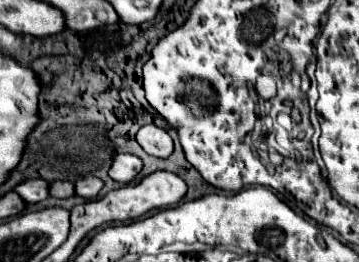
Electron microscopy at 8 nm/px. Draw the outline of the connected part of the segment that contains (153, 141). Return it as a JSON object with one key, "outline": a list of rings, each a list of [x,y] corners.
{"outline":[[[143,125],[137,133],[139,145],[153,157],[169,157],[173,153],[173,139],[167,133],[167,129],[157,127],[157,125]]]}

